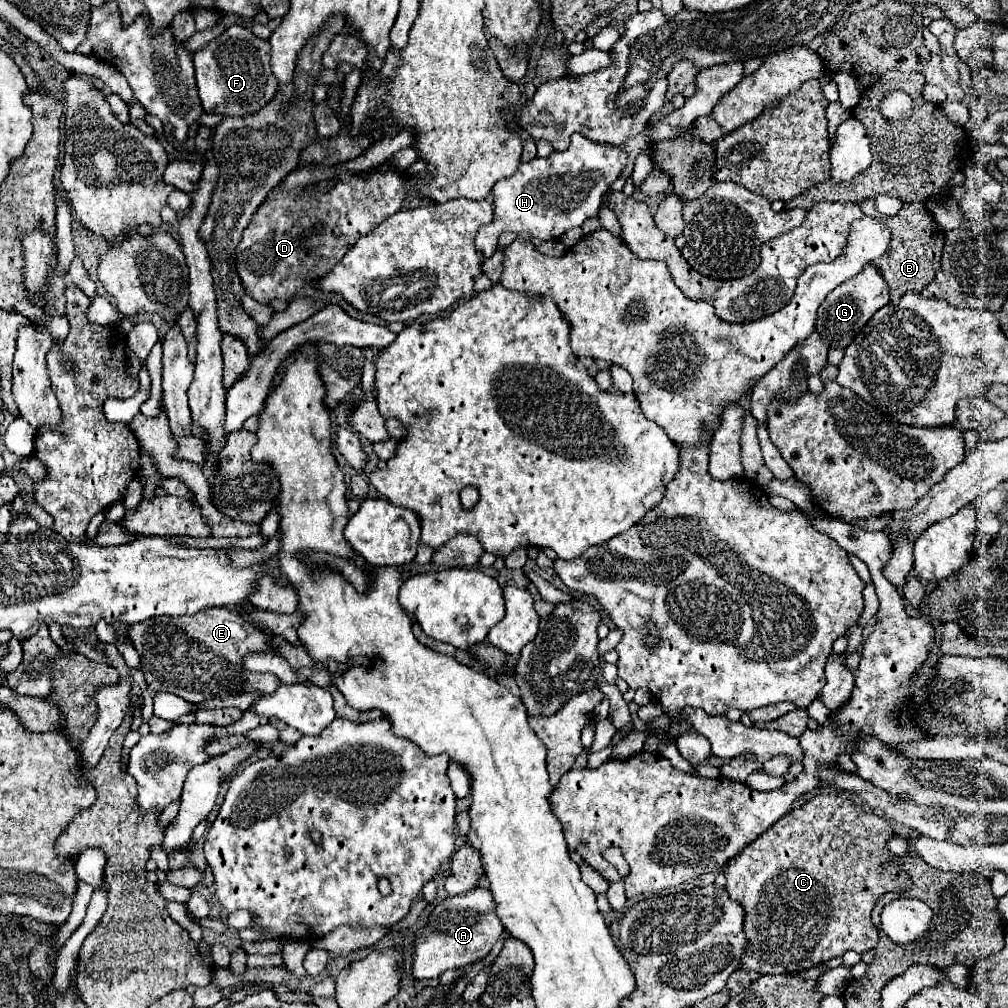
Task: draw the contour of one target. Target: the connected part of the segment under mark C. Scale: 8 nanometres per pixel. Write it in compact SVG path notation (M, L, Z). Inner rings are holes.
M817 795L809 801L805 801L803 805L795 807L793 811L789 811L785 817L781 817L769 831L765 831L763 835L759 835L759 839L755 839L753 843L745 845L743 851L739 855L735 855L733 859L729 859L727 863L727 869L725 869L725 875L727 875L727 891L729 891L729 897L739 901L745 909L745 935L747 935L747 951L741 959L741 967L747 969L749 973L759 973L759 975L777 975L777 973L797 973L797 971L803 971L803 969L811 969L823 961L829 961L833 957L841 957L845 951L849 949L855 949L857 953L865 953L869 949L873 949L877 945L877 929L871 921L871 909L875 905L875 901L883 895L883 893L905 893L909 887L911 887L911 877L901 869L901 861L899 857L893 857L891 851L887 849L887 843L891 837L895 837L897 833L893 831L893 825L877 815L875 811L871 809L865 809L863 805L857 805L853 803L851 799L843 797L843 795ZM887 863L893 863L895 865L895 875L885 875L883 873L883 867Z

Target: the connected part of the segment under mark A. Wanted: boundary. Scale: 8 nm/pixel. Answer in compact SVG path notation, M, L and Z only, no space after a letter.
M477 887L461 897L449 897L431 911L425 929L415 937L411 975L413 979L429 979L439 977L439 973L447 969L463 969L473 965L489 955L501 933L503 923L497 919L489 889Z

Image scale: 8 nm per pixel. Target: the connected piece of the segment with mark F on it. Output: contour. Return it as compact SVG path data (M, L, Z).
M231 25L225 33L221 33L217 39L213 39L207 47L197 51L193 55L193 63L195 63L199 99L201 99L205 113L217 113L217 115L223 115L223 117L255 115L277 93L277 79L273 79L273 71L271 71L271 65L269 65L269 41L263 41L257 35L253 35L253 31L249 27Z

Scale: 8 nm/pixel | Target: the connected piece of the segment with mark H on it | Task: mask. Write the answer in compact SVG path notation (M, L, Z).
M573 133L571 145L565 151L553 151L547 158L521 163L515 175L501 179L493 187L493 223L483 225L477 233L477 249L491 257L497 247L497 237L505 231L531 235L537 239L559 239L565 231L581 227L601 207L603 193L621 175L627 165L627 153L621 147L593 143L587 137Z

